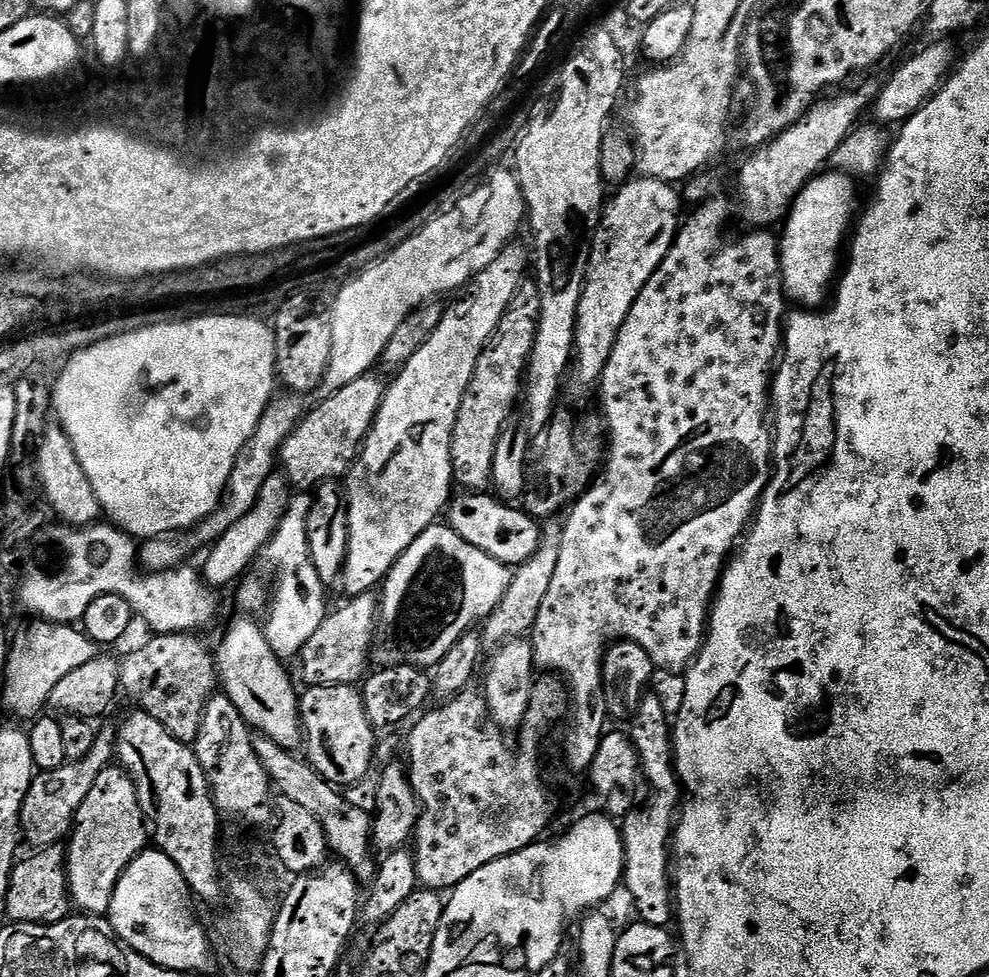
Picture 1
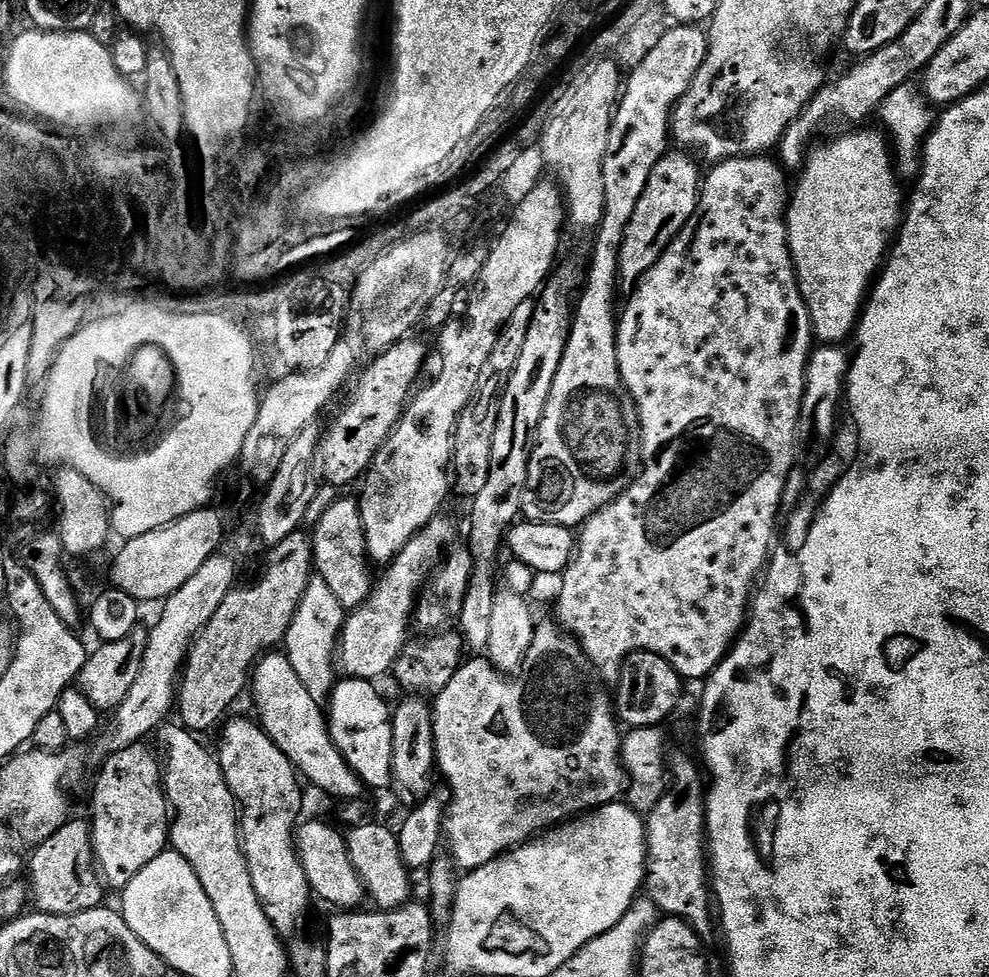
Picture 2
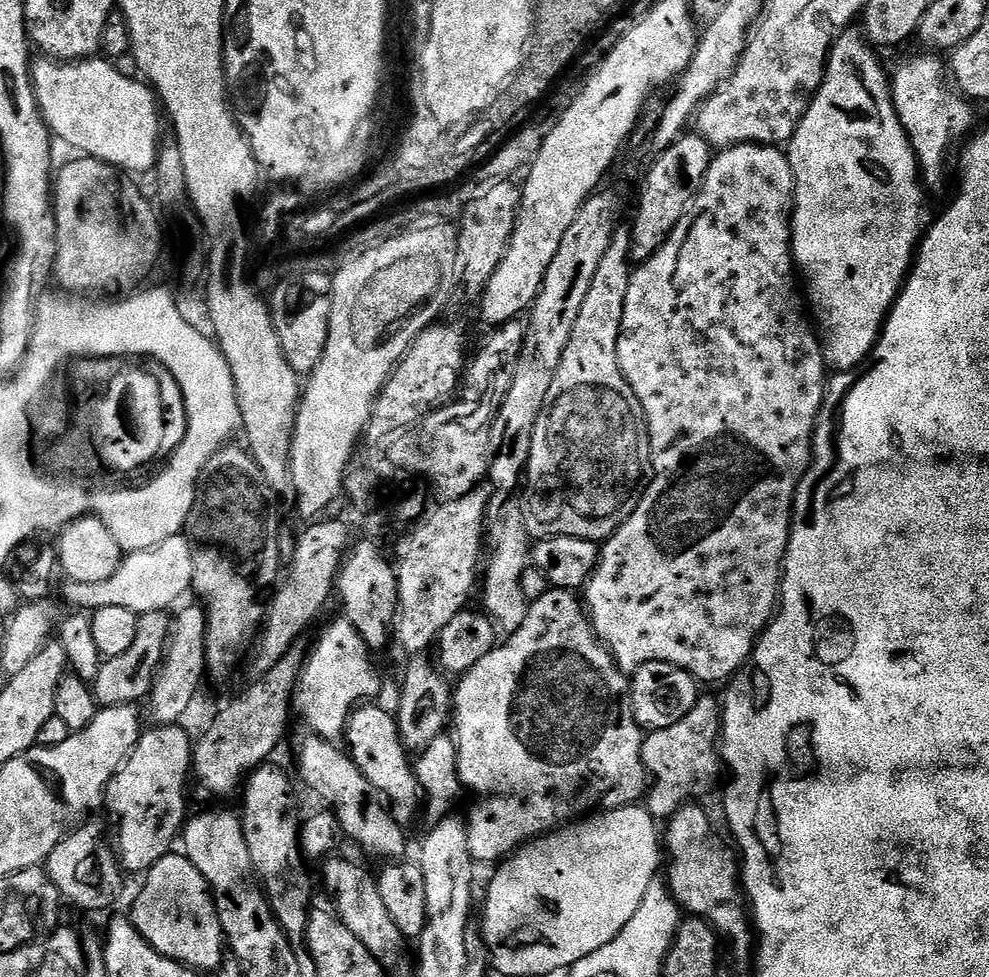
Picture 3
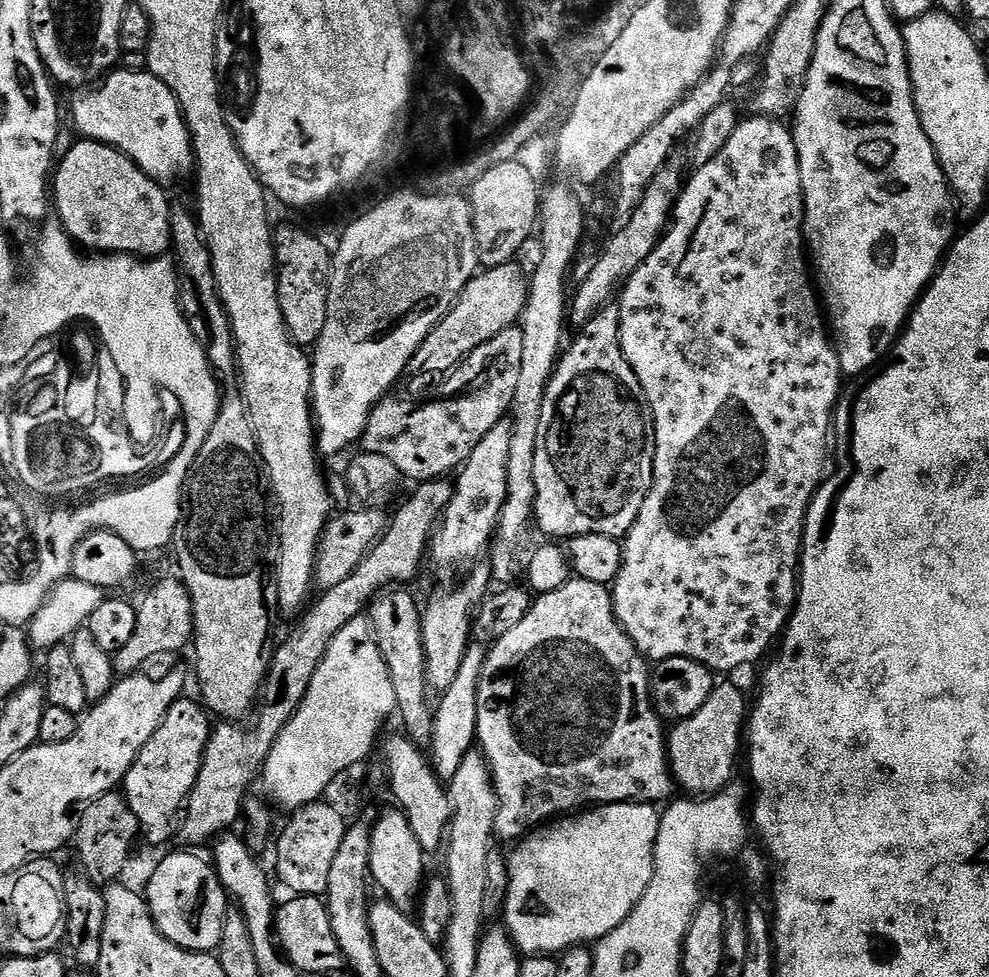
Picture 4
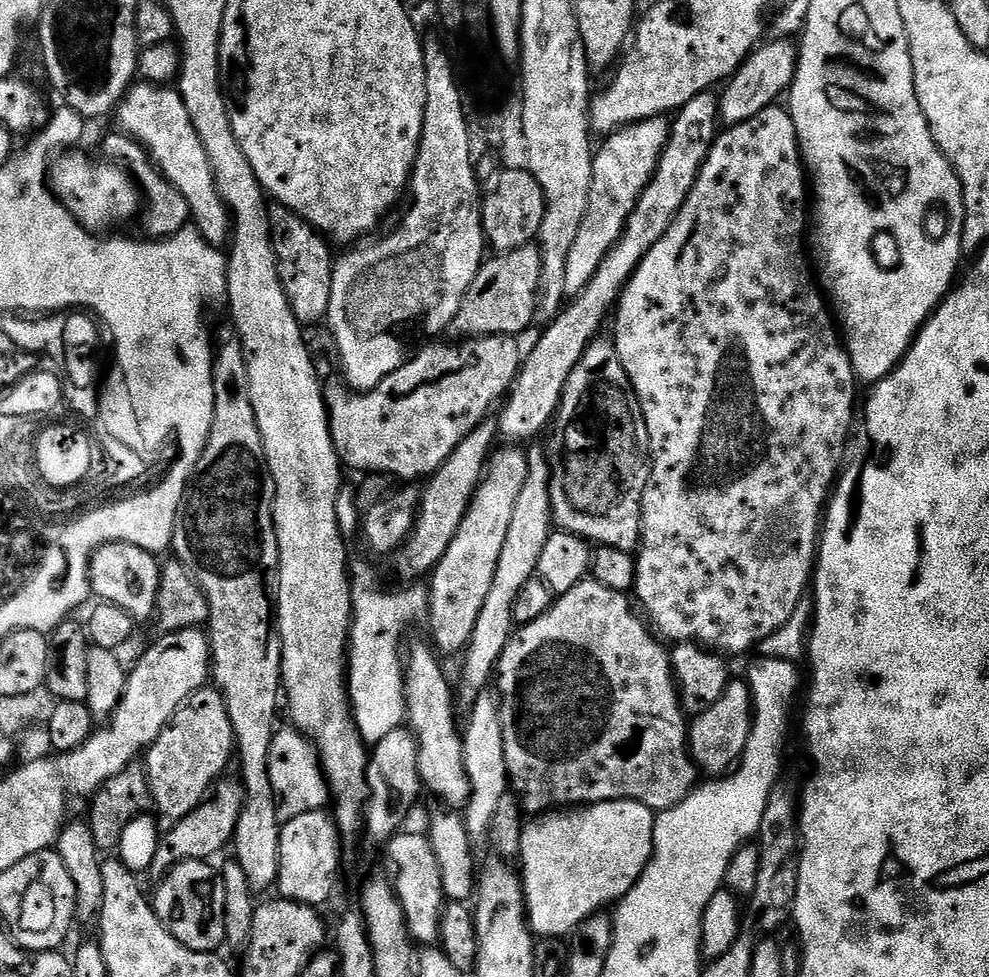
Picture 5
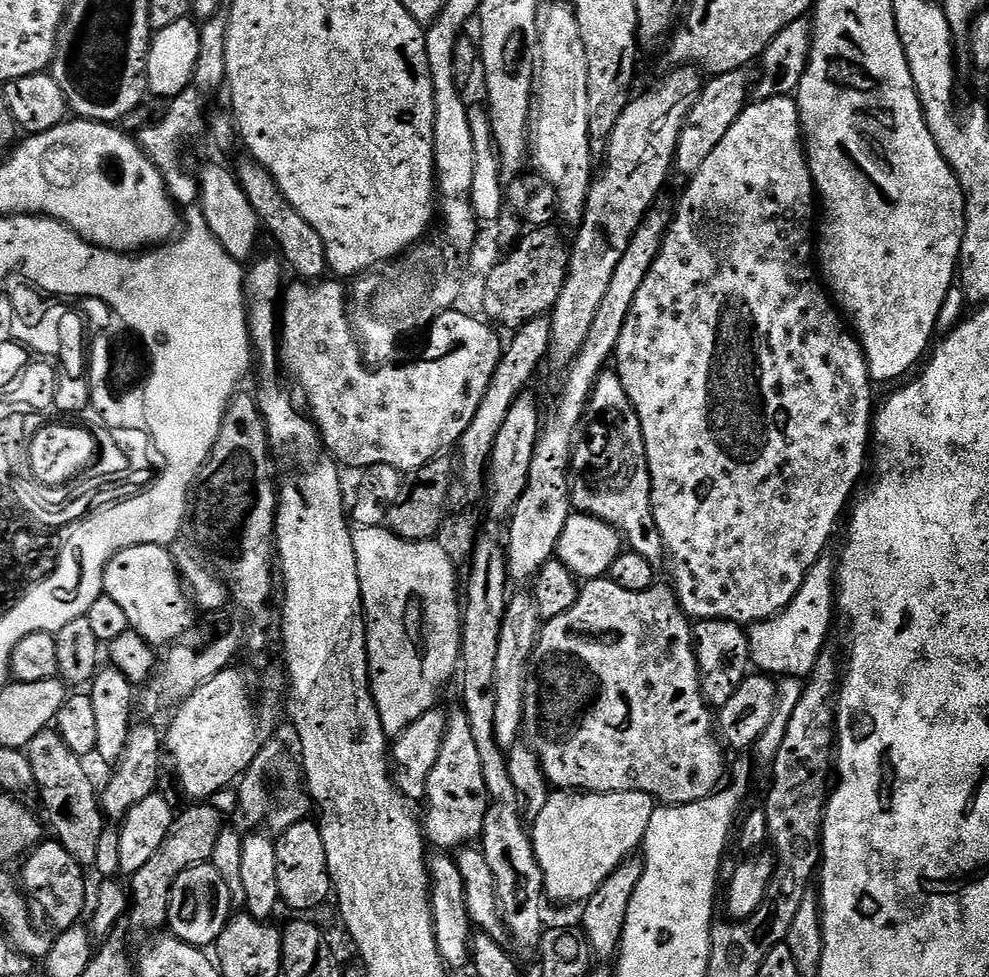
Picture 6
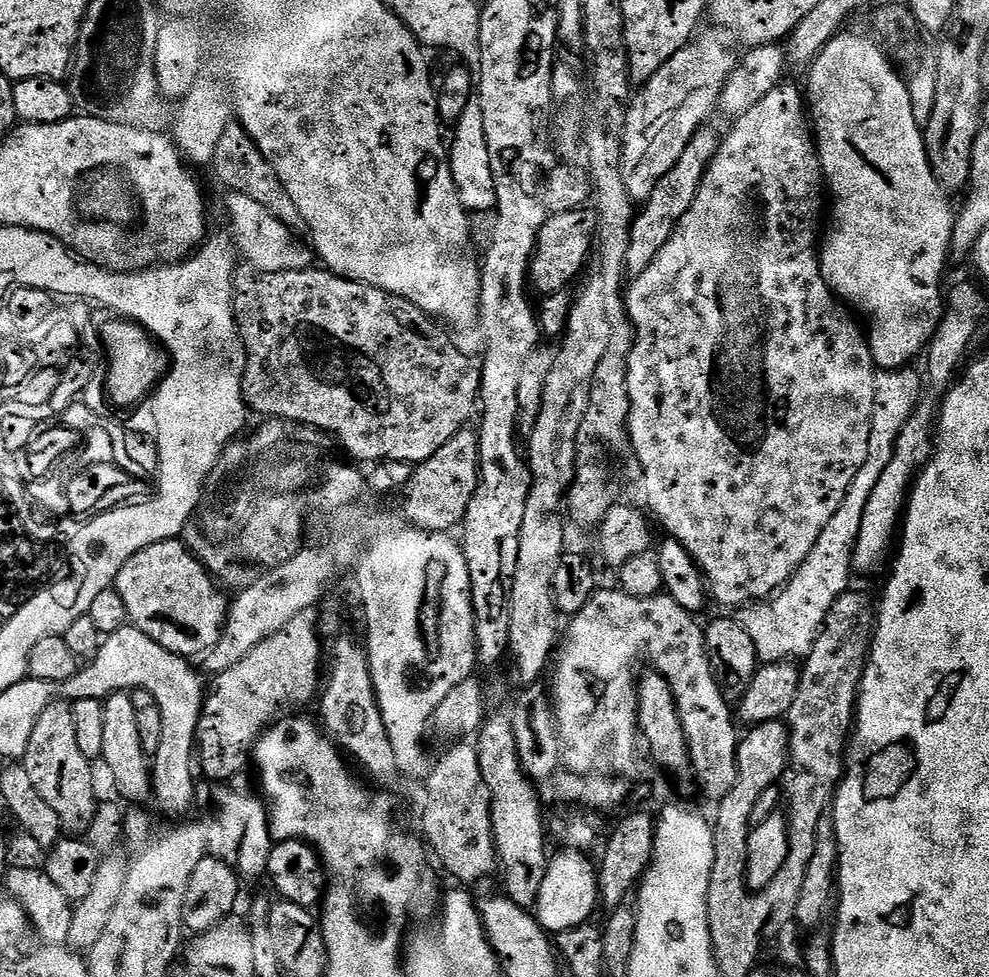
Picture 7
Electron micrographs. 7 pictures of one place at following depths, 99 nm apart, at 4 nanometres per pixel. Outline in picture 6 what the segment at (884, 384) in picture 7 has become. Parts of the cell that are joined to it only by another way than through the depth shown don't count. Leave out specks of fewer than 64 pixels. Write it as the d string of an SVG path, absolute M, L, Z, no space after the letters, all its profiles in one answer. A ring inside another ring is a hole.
M820 556L818 562L811 567L803 580L802 588L788 608L784 608L777 616L749 627L747 633L750 662L759 673L801 680L811 675L817 658L827 645L825 642L832 618L836 616L835 581L838 566L835 557L830 556Z

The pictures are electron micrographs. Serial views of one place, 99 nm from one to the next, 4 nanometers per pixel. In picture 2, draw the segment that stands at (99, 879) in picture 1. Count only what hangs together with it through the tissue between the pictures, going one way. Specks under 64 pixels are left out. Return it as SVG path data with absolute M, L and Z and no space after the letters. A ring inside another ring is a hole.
M143 743L130 746L107 757L104 769L92 788L91 847L95 867L109 889L123 890L128 883L154 858L158 858L170 844L170 805L162 787L162 764L152 757Z

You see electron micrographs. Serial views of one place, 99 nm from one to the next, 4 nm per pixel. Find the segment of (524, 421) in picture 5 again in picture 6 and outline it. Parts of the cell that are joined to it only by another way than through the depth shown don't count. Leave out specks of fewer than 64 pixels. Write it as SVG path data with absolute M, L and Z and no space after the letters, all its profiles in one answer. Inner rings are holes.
M744 70L727 72L721 76L711 77L701 87L700 97L694 102L690 114L685 118L678 138L674 165L677 173L685 172L685 177L691 178L702 166L702 162L706 162L706 158L710 158L714 146L718 146L718 142L722 142L722 138L726 138L726 130L730 130L730 126L734 126L734 122L738 122L742 110L750 103L748 74Z

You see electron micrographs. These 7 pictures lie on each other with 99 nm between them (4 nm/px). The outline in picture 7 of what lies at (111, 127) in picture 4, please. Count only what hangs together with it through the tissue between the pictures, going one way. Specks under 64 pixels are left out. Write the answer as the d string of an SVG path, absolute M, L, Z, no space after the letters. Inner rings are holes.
M228 192L228 220L232 223L230 235L239 259L254 270L266 274L282 274L283 272L305 272L313 267L314 252L307 243L296 237L297 233L284 222L278 222L266 206L254 202L254 198L246 198L246 194Z

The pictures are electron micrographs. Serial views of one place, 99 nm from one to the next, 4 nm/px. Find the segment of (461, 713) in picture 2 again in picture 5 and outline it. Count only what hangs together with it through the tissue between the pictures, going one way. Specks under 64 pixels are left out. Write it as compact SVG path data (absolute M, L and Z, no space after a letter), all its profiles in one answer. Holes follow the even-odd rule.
M585 578L579 584L575 584L566 595L559 597L540 618L523 625L509 640L506 650L500 655L494 684L500 687L498 699L500 721L504 731L504 757L508 767L508 779L514 785L525 813L543 814L549 810L601 804L607 800L633 800L659 814L665 812L667 808L678 806L697 787L698 769L692 760L691 752L688 751L690 720L680 702L680 690L672 671L672 653L669 645L645 623L641 613L634 607L633 601L628 599L629 597L623 592L610 590L596 580Z

